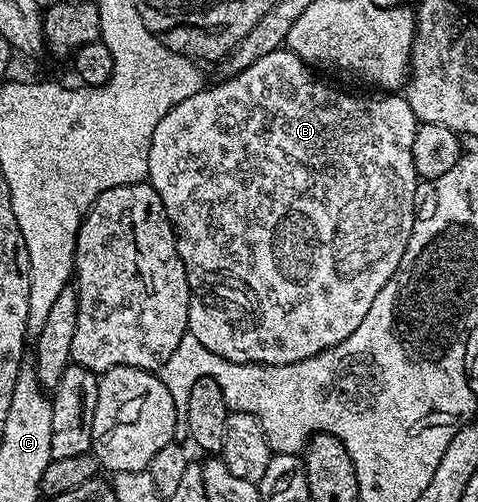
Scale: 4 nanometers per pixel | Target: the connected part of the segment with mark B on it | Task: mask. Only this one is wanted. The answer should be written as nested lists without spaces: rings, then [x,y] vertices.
[[[282,48],[255,60],[241,74],[234,75],[222,86],[211,90],[203,88],[187,100],[175,104],[151,136],[149,149],[149,173],[147,181],[159,192],[169,223],[177,237],[179,256],[187,272],[189,285],[189,329],[188,333],[203,344],[215,356],[228,362],[252,362],[258,366],[282,366],[307,360],[327,348],[339,345],[367,316],[367,308],[375,304],[375,296],[391,280],[407,240],[413,231],[415,211],[418,209],[417,169],[411,156],[411,144],[415,144],[418,128],[411,104],[397,92],[373,92],[377,94],[348,94],[328,86],[321,78],[313,75],[314,67],[304,62],[295,51]]]

